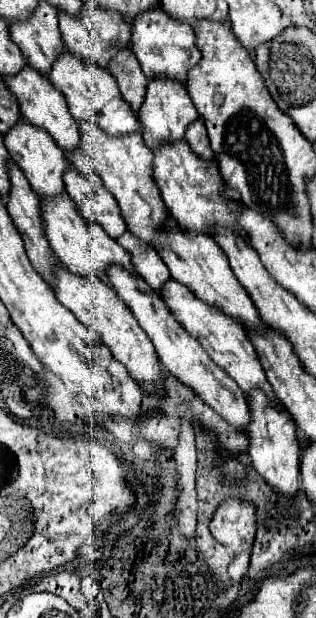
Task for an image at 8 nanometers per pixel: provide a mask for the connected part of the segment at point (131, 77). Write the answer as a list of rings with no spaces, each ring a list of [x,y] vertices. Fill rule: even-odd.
[[[131,49],[117,53],[109,61],[107,71],[115,77],[123,99],[133,107],[133,113],[137,113],[145,99],[147,79],[145,79],[145,73],[141,71],[141,65],[137,63],[137,57],[131,53]]]

